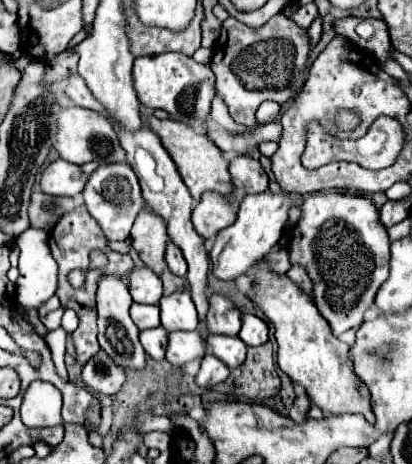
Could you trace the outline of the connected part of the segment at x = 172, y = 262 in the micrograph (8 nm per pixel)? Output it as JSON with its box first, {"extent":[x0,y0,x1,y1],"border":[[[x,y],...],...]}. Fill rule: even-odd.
{"extent":[166,242,186,278],"border":[[[168,242],[168,246],[166,246],[166,264],[172,274],[182,276],[182,278],[186,276],[186,260],[184,260],[180,248],[172,242]]]}

